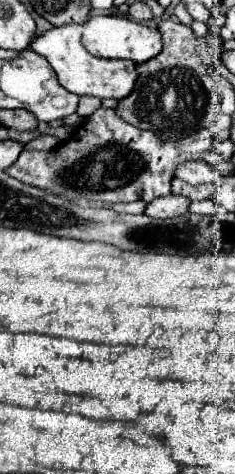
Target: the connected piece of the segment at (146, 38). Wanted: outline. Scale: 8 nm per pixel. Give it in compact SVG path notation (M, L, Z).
M91 16L83 24L83 46L93 56L101 58L127 58L135 64L147 62L161 52L161 34L147 24L123 16Z

